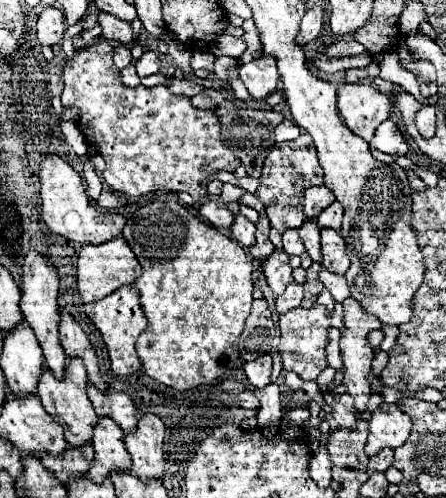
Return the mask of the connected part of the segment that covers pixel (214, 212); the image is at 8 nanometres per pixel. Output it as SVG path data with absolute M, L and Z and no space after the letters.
M217 197L205 201L205 203L199 207L199 215L201 215L205 221L209 221L211 225L221 227L221 229L229 229L231 223L233 223L233 213L231 213L231 211L227 209L227 205L225 205L221 199L217 199Z

